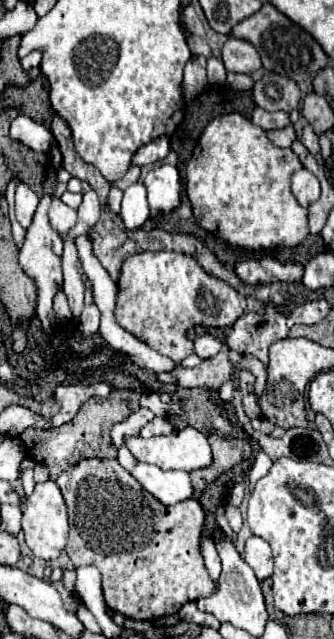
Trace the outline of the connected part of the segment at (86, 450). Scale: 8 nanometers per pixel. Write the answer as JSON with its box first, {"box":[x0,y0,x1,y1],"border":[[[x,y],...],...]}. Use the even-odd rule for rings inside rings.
{"box":[21,399,139,481],"border":[[[91,399],[87,401],[79,413],[67,423],[61,425],[59,429],[49,429],[49,431],[41,431],[41,429],[25,429],[21,433],[21,441],[23,447],[27,451],[27,455],[31,459],[35,459],[37,463],[47,465],[49,469],[49,477],[55,481],[59,477],[61,471],[69,469],[71,465],[75,465],[75,461],[81,461],[83,457],[103,457],[103,459],[115,459],[117,457],[117,449],[111,441],[111,427],[119,421],[123,421],[125,417],[129,417],[135,409],[139,407],[139,403],[127,403],[123,399]],[[103,425],[109,425],[109,431],[105,431]]]}

